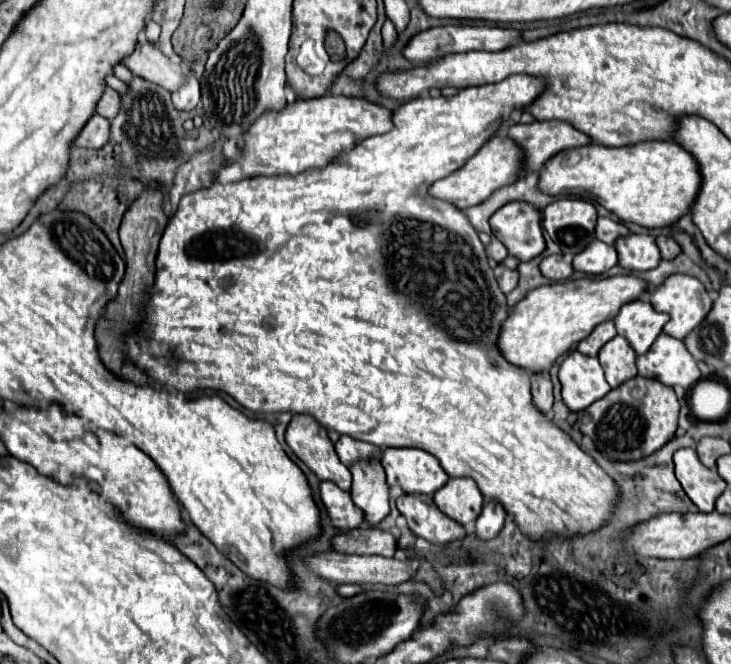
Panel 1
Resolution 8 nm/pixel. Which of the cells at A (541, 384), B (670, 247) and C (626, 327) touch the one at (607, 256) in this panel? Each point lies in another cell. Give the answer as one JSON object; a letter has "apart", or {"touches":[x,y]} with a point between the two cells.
{"A":"apart","B":"apart","C":"apart"}

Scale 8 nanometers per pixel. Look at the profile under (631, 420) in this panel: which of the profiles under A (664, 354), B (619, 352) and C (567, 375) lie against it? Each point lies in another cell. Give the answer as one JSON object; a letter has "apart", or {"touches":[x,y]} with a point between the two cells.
{"A":{"touches":[654,378]},"B":{"touches":[625,381]},"C":{"touches":[594,402]}}

